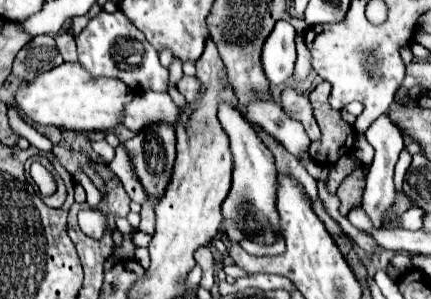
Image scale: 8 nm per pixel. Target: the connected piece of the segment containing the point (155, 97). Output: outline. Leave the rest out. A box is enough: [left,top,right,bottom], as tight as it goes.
[124,91,180,133]

